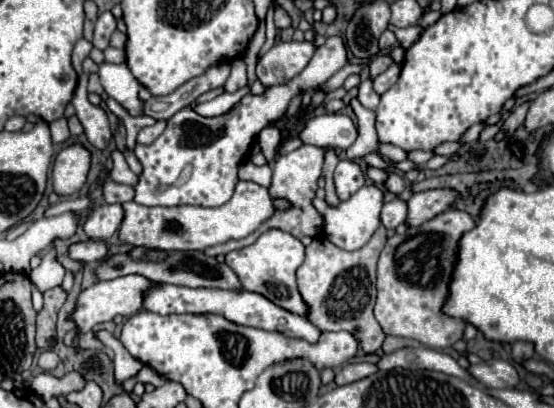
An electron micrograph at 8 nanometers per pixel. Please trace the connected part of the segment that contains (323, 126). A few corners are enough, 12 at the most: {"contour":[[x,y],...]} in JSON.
{"contour":[[345,114],[307,118],[303,144],[347,150],[357,130]]}

